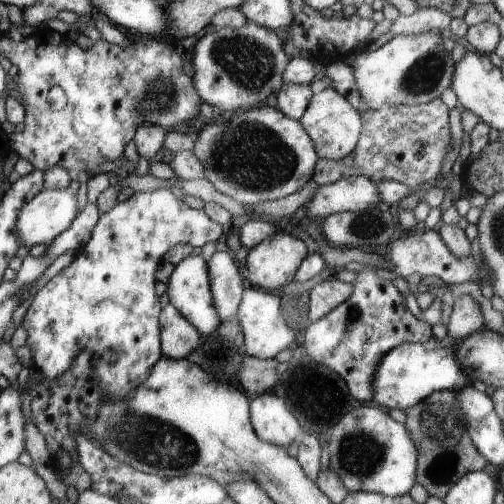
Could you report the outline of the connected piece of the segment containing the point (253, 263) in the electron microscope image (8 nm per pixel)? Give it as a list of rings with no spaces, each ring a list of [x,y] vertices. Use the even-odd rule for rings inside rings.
[[[280,230],[249,250],[244,268],[252,286],[276,290],[292,282],[306,257],[304,241]]]

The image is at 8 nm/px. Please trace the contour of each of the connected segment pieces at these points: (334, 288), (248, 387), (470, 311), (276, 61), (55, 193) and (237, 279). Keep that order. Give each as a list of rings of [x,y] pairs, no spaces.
[[[332,275],[310,291],[308,320],[317,321],[353,296],[355,286]]]
[[[246,354],[243,361],[240,361],[239,387],[250,394],[262,394],[273,392],[270,390],[280,378],[276,372],[279,359],[259,359]]]
[[[471,295],[455,297],[452,313],[450,314],[447,334],[454,341],[466,338],[466,335],[484,328],[482,311],[476,299]]]
[[[250,21],[240,28],[208,30],[196,42],[190,58],[195,66],[192,82],[199,97],[210,106],[224,110],[226,116],[258,107],[270,94],[276,94],[283,88],[283,72],[290,64],[275,31]]]
[[[70,188],[43,189],[31,201],[20,209],[18,221],[16,221],[17,233],[21,246],[36,246],[36,244],[50,244],[63,233],[71,228],[72,222],[76,218],[76,208],[78,208],[77,193],[72,194]]]
[[[216,251],[207,266],[215,309],[222,324],[237,314],[245,281],[240,276],[238,262],[227,252]]]

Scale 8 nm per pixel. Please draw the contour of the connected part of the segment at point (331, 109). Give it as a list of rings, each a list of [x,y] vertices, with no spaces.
[[[332,87],[313,94],[307,109],[299,120],[304,130],[311,135],[315,151],[320,159],[342,161],[356,150],[363,132],[362,115],[348,102],[348,99]]]

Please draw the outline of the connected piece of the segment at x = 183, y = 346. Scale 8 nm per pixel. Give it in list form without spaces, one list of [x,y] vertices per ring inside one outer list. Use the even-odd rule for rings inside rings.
[[[170,303],[163,308],[161,318],[163,332],[163,356],[169,359],[180,360],[187,359],[191,352],[194,352],[201,346],[201,335]]]

